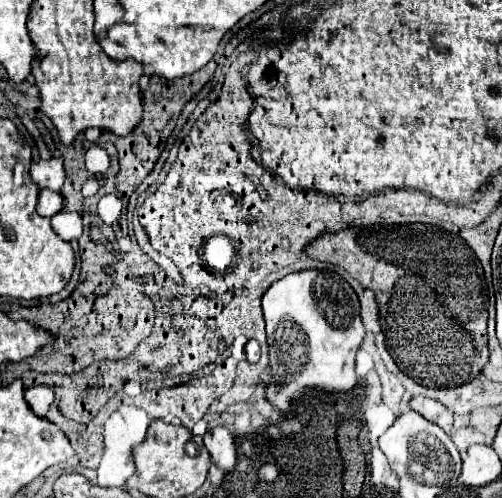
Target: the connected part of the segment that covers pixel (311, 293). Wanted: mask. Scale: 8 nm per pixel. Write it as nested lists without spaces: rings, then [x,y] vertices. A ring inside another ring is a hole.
[[[304,270],[288,274],[282,280],[274,282],[262,296],[266,336],[270,344],[270,380],[266,382],[266,398],[272,406],[278,408],[282,418],[292,416],[292,404],[302,398],[308,390],[318,390],[326,394],[348,392],[356,386],[354,356],[364,338],[364,326],[360,320],[360,302],[350,284],[330,270]]]

